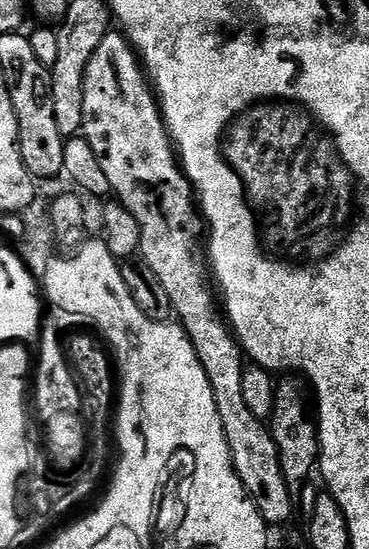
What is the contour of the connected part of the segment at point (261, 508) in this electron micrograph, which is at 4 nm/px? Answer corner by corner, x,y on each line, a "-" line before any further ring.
116,29
109,30
108,35
102,37
102,45
94,49
94,57
90,57
90,65
86,65
82,93
82,137
90,145
90,149
94,149
98,165
102,165
106,172
106,181
110,181
112,186
111,194
126,209
130,209
130,213
134,213
134,221
138,221
140,230
139,258
150,265
154,277
162,281
162,289
166,289
166,297
170,297
175,318
190,337
198,353
198,361
202,361
202,369
206,369
206,377
210,377
210,389
214,389
214,405
218,405
218,417
222,417
222,429
232,454
232,467
264,522
269,525
286,522
292,511
294,515
294,500
283,476
278,445
265,420
254,417
254,413
250,413
250,408
246,406
242,397
242,373
246,366
246,356
240,350
225,316
218,310
218,299
213,286
204,283
206,263
201,252
200,255
196,252
202,247
202,216
192,182
180,166
172,138
168,135
168,127
164,124
164,116
160,114
159,102
140,57
128,38

